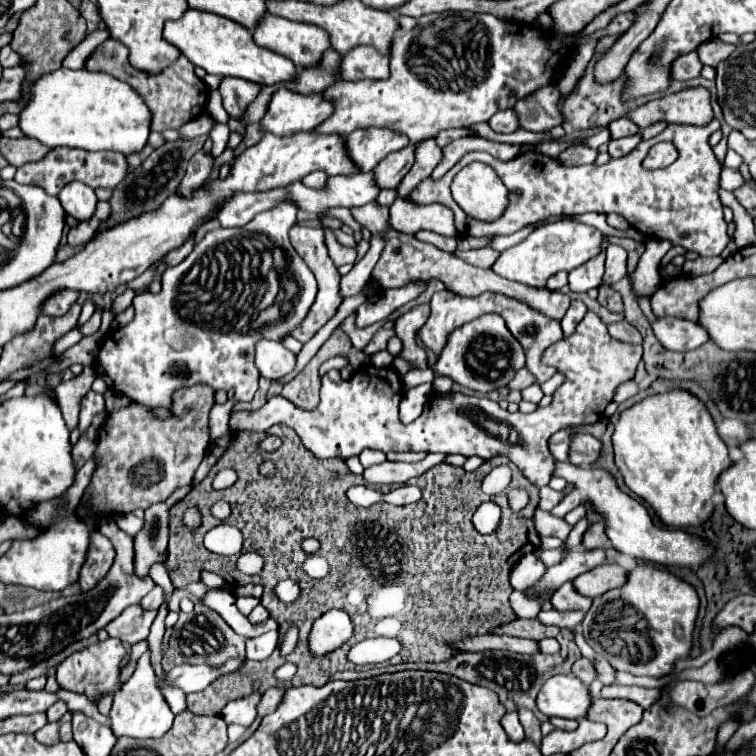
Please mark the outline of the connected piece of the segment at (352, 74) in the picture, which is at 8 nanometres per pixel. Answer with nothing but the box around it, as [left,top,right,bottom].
[335,45,389,81]

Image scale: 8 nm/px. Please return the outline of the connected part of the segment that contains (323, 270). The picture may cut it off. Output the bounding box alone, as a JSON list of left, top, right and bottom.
[291,225,343,343]

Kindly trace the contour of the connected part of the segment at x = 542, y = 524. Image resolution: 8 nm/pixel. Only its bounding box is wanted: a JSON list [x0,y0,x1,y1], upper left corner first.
[535,509,573,539]

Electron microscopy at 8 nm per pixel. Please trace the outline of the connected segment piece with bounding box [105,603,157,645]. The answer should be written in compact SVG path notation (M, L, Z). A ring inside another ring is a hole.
M139 603L129 605L117 619L113 619L105 629L111 637L121 639L123 643L137 643L147 639L151 623L155 621L157 611L147 611Z

